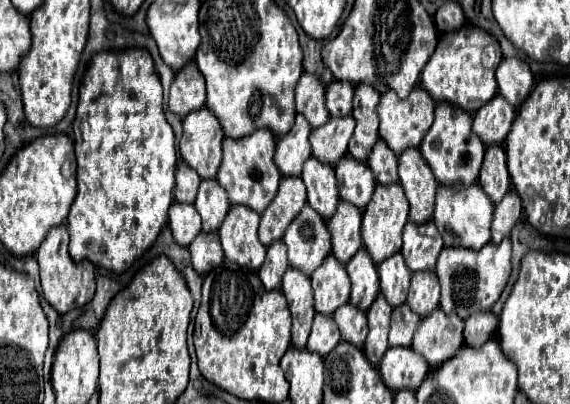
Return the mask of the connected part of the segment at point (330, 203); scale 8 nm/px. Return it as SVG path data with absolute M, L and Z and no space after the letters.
M311 156L303 166L301 178L307 186L309 206L317 214L321 214L321 218L329 220L339 204L339 190L333 168L329 164L321 164L317 158Z

